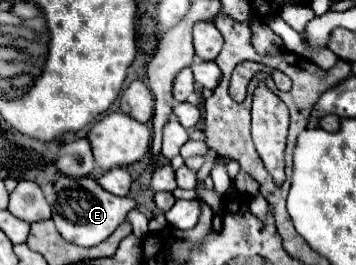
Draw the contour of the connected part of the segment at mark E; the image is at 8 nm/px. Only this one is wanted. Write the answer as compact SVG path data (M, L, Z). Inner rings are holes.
M69 178L69 194L65 196L65 190L61 192L59 188L53 194L53 222L61 236L77 246L97 246L103 242L111 232L125 222L125 216L131 208L135 208L133 198L119 198L103 188L99 188L97 180L93 178ZM59 206L59 208L57 208Z

